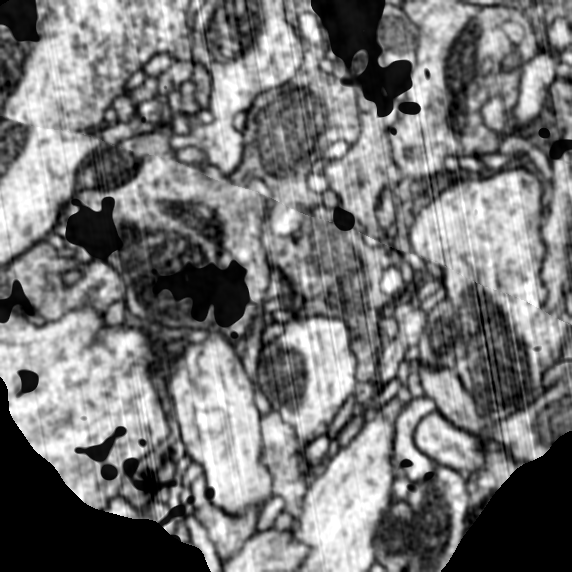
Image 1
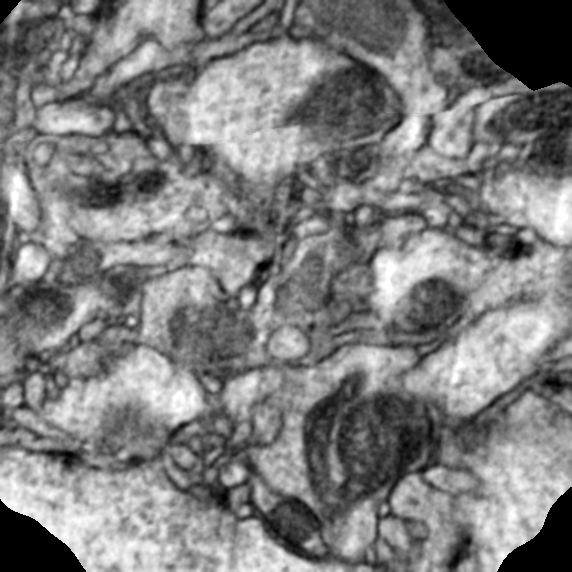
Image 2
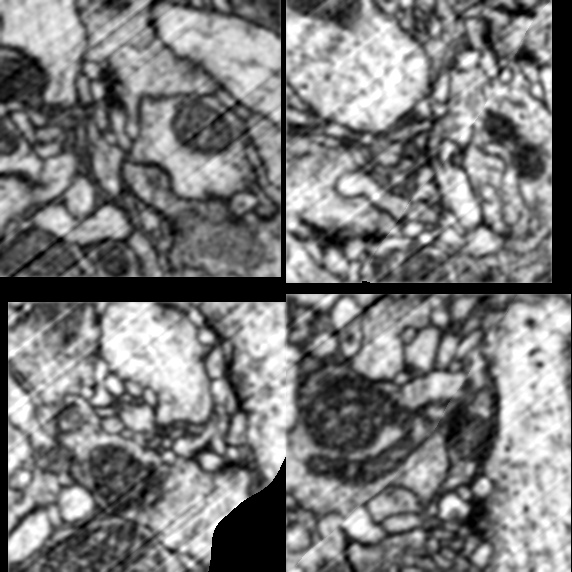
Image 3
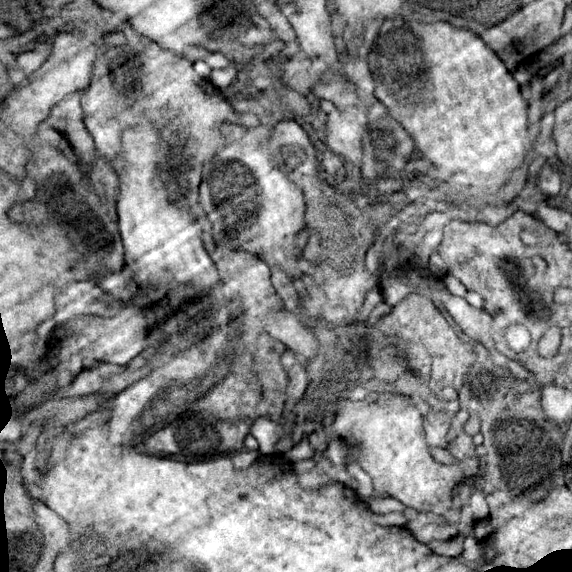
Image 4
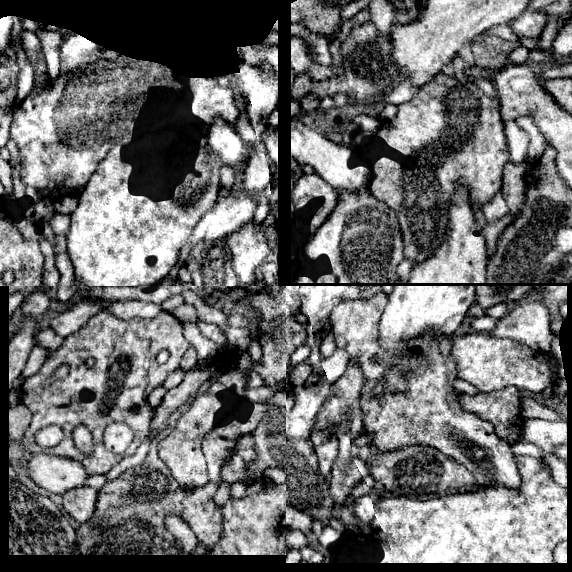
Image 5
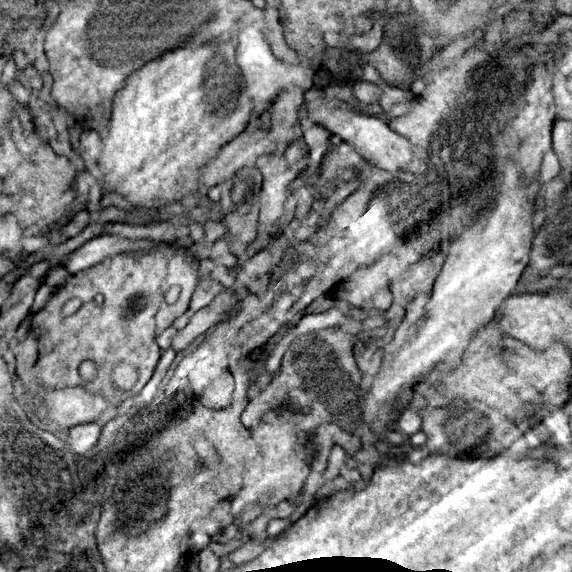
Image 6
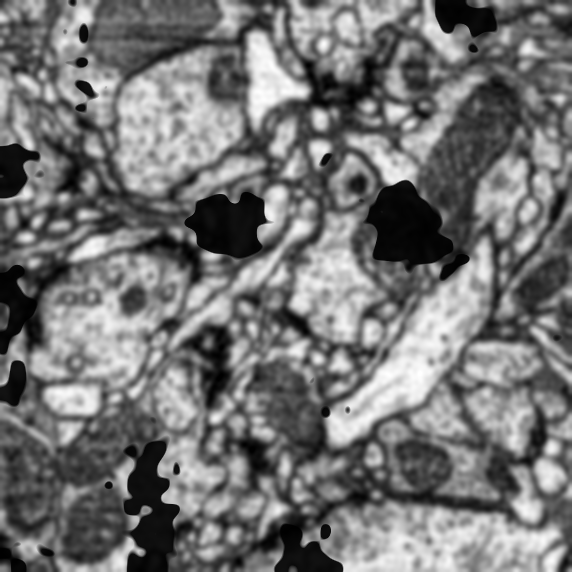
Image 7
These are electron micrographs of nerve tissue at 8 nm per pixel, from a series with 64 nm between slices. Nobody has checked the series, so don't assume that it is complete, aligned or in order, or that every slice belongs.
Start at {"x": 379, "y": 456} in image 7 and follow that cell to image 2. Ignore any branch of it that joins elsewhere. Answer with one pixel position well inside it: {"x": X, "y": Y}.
{"x": 231, "y": 475}

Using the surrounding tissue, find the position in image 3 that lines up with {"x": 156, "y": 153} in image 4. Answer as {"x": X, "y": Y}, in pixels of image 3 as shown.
{"x": 186, "y": 47}

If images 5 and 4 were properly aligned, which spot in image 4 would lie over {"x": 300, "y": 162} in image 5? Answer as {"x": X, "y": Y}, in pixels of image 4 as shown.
{"x": 294, "y": 108}

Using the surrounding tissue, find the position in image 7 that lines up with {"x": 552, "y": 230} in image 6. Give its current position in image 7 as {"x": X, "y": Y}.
{"x": 525, "y": 275}

